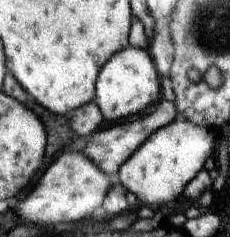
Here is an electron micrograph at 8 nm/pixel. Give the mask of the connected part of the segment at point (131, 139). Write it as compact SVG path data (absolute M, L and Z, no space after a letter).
M161 99L161 103L157 103L155 111L149 115L135 116L133 120L125 120L117 123L113 127L107 129L99 129L95 131L85 143L83 152L96 164L99 164L110 177L117 176L120 168L124 166L133 154L136 154L140 147L144 145L149 137L155 134L161 128L173 123L179 117L176 111L176 105L171 101Z

